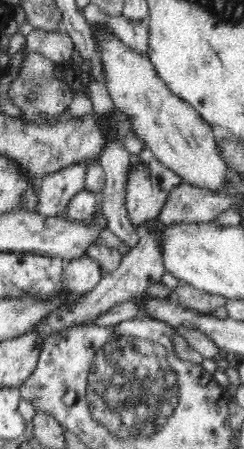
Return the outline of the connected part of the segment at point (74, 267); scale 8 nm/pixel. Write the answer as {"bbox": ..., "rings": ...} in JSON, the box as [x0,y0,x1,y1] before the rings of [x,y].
{"bbox":[63,256,103,295],"rings":[[[88,256],[69,260],[63,265],[63,284],[69,292],[78,295],[92,291],[103,276],[100,263]]]}

